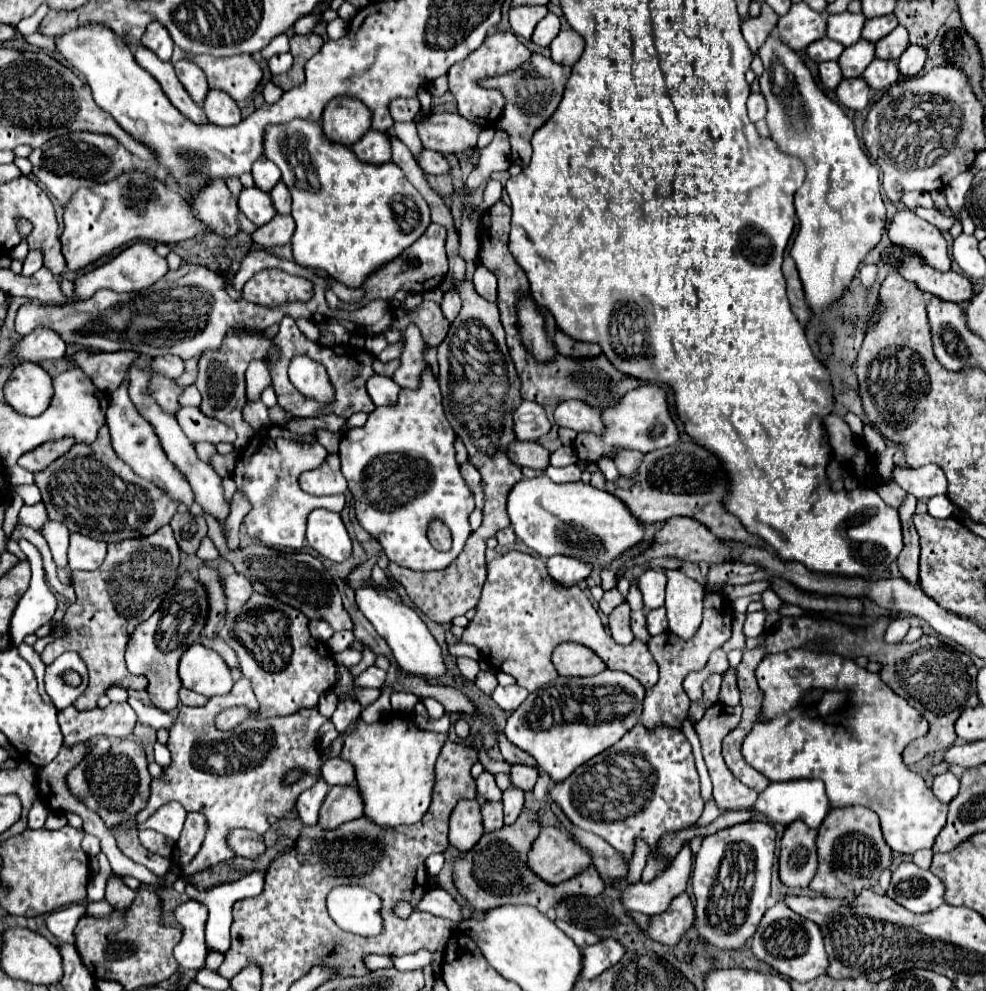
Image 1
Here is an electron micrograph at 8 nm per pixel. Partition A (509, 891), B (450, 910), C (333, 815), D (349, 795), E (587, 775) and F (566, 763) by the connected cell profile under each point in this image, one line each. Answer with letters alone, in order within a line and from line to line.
A
B
C D
E
F

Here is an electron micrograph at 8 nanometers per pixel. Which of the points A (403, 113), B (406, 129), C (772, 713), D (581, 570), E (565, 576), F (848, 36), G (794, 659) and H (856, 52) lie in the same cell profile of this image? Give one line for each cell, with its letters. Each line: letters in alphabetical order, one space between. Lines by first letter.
A
B
C G
D E
F
H

